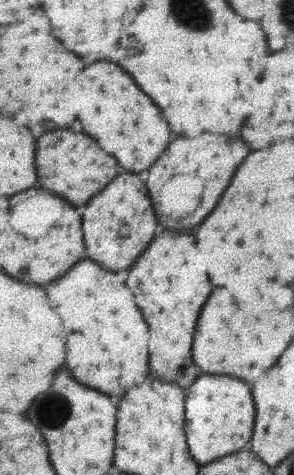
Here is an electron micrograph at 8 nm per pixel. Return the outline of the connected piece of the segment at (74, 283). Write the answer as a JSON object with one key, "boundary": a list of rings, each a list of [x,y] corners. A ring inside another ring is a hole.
{"boundary":[[[80,260],[74,268],[68,270],[68,274],[59,276],[46,287],[46,294],[50,296],[54,312],[60,312],[60,318],[64,320],[64,328],[68,334],[66,364],[70,366],[72,374],[78,380],[84,380],[84,384],[92,384],[92,388],[100,388],[102,392],[114,392],[116,396],[144,382],[150,372],[150,354],[148,354],[150,330],[146,324],[148,316],[144,316],[146,308],[134,302],[134,292],[128,286],[128,274],[130,269],[126,272],[112,272],[108,268],[102,268],[94,260]]]}

